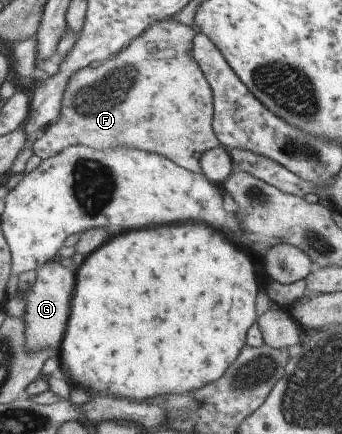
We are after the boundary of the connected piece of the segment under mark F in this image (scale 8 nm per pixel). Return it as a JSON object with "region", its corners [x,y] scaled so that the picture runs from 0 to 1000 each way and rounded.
{"region":[[[509,39],[444,55],[415,83],[363,111],[333,138],[298,145],[284,157],[249,154],[228,161],[181,230],[181,267],[158,288],[143,288],[99,336],[99,357],[120,371],[181,355],[205,336],[257,336],[275,346],[316,346],[351,336],[409,336],[392,346],[444,346],[480,362],[503,364],[526,385],[558,396],[594,396],[588,366],[608,346],[643,339],[623,295],[629,226],[620,198],[596,173],[567,127],[573,74],[556,60],[515,51]]]}

